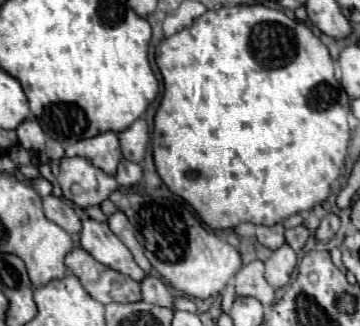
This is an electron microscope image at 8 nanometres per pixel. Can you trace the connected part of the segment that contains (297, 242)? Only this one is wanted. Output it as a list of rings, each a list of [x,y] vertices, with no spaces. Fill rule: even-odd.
[[[299,225],[299,227],[293,227],[293,229],[287,229],[287,231],[285,231],[287,243],[289,243],[297,253],[303,249],[307,237],[309,237],[309,229],[307,229],[305,225]]]

